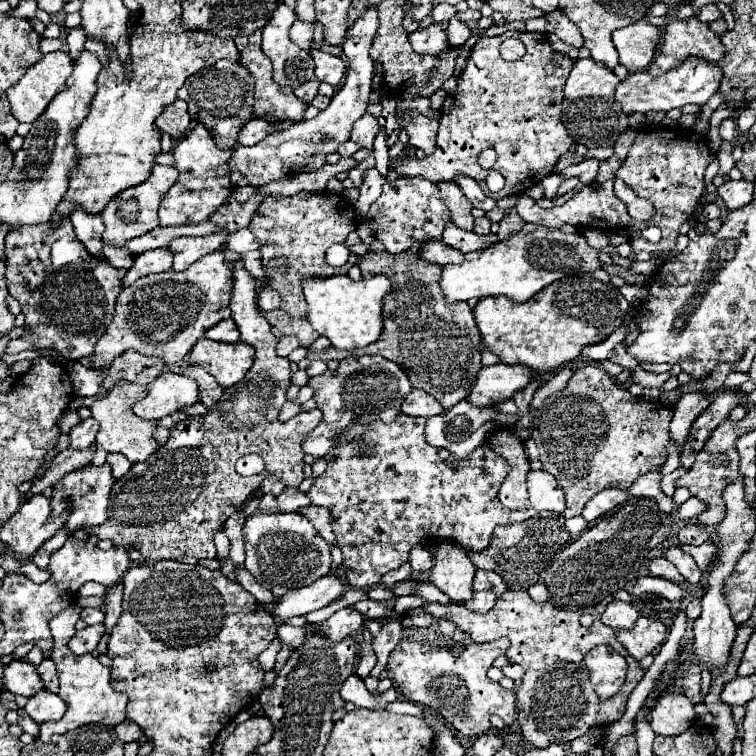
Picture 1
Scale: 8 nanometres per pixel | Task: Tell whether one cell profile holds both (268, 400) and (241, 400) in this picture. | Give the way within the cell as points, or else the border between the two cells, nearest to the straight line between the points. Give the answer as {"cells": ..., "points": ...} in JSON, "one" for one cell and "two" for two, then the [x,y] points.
{"cells":"one","points":[[254,405]]}

